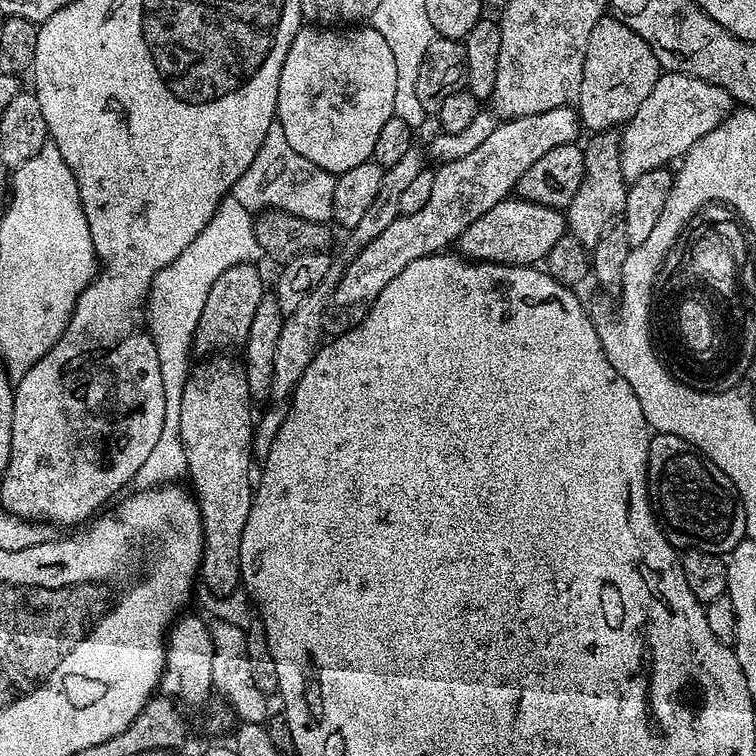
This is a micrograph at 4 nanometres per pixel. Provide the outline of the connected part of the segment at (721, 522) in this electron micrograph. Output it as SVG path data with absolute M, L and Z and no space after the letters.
M657 432L648 441L648 496L652 500L652 510L656 513L656 520L663 528L666 538L672 543L673 548L677 550L693 548L694 550L706 550L715 556L724 556L734 551L746 539L746 514L734 482L730 482L730 478L726 473L718 470L718 466L714 466L714 462L710 462L710 458L706 458L693 444L686 442L686 438L678 438L678 434Z

